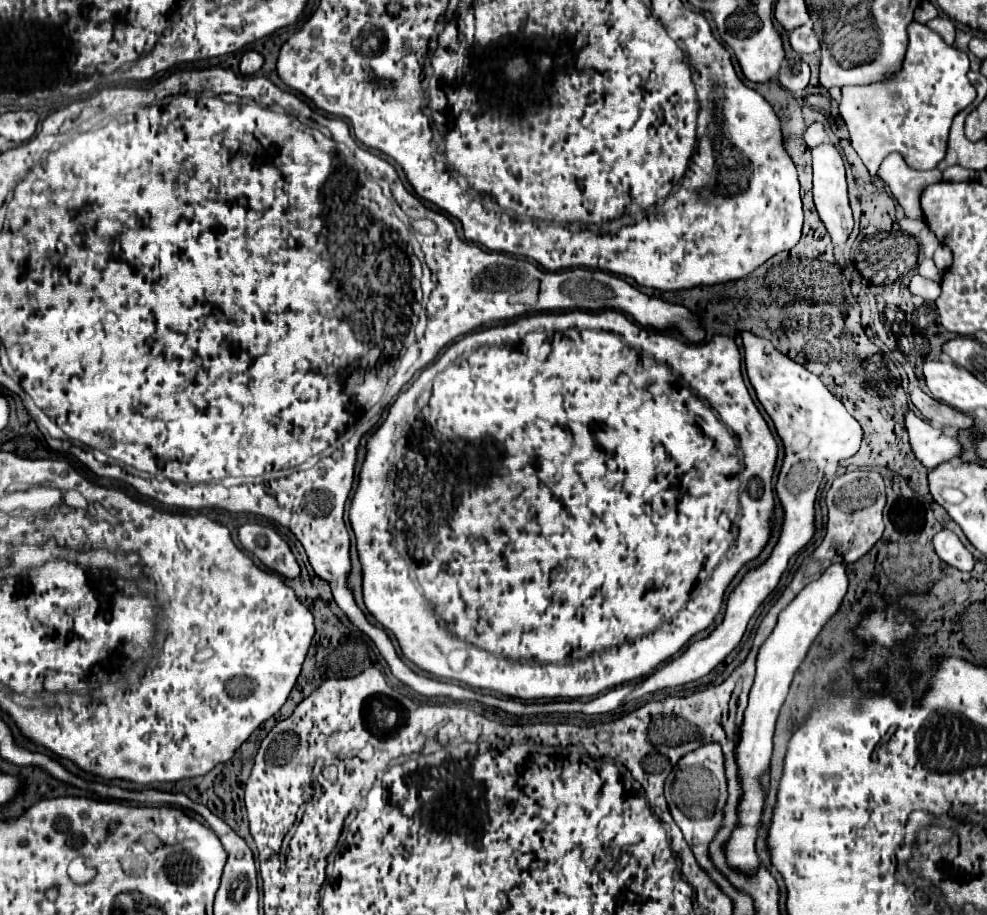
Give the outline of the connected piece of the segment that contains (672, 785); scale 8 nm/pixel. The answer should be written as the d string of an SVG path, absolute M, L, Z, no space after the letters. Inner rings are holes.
M707 742L699 746L697 750L685 754L669 778L665 780L665 798L671 810L673 820L683 832L683 838L687 840L697 864L709 874L715 876L715 868L707 856L707 846L713 840L719 824L721 824L721 808L727 798L727 782L723 772L723 754L721 746L717 742Z

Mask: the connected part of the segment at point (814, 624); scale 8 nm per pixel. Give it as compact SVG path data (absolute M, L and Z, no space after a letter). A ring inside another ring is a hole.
M831 564L823 576L809 586L805 586L797 598L779 614L779 622L771 636L765 640L765 644L759 650L757 656L757 676L755 684L749 692L749 706L745 710L745 720L741 726L741 738L735 746L735 762L739 768L741 778L741 802L737 808L737 826L731 832L731 838L725 842L725 858L731 868L743 874L755 874L759 870L759 858L755 854L755 838L757 838L757 824L763 810L763 798L765 790L761 786L761 778L769 770L771 750L773 750L773 730L779 716L779 710L787 698L791 680L795 676L795 670L807 656L807 650L811 648L813 640L819 636L823 626L833 618L833 614L841 608L843 596L847 594L849 578L847 578L847 566L845 564Z

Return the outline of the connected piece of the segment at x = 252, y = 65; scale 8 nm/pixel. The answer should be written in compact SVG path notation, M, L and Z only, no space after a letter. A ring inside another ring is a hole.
M247 50L241 58L241 64L239 64L239 70L243 76L253 76L259 72L259 68L263 66L263 56L255 50Z

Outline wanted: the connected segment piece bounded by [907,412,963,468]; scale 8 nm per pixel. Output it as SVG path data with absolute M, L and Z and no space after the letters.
M907 412L907 432L917 460L927 468L937 468L947 460L959 458L963 452L957 438L945 436L939 428L933 428L915 412Z

